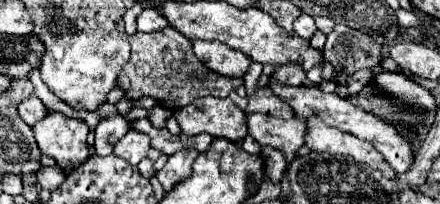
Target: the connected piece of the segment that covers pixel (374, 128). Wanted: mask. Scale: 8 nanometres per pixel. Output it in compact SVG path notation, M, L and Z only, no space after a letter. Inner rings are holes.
M274 78L270 80L268 86L272 88L272 92L274 92L282 102L290 104L290 108L292 108L296 114L302 114L304 118L316 114L316 116L320 116L328 126L334 126L334 128L338 128L338 130L342 130L342 132L354 134L356 138L370 142L370 144L386 158L386 162L388 162L398 174L402 174L402 172L406 172L406 170L410 168L410 164L412 164L412 144L410 144L406 138L402 138L392 126L388 126L386 122L378 120L376 116L364 112L362 108L350 104L348 100L340 98L338 94L326 94L326 92L322 92L318 86L304 86L304 84L300 84L300 86L286 86L286 84L280 84L280 82L274 80Z

